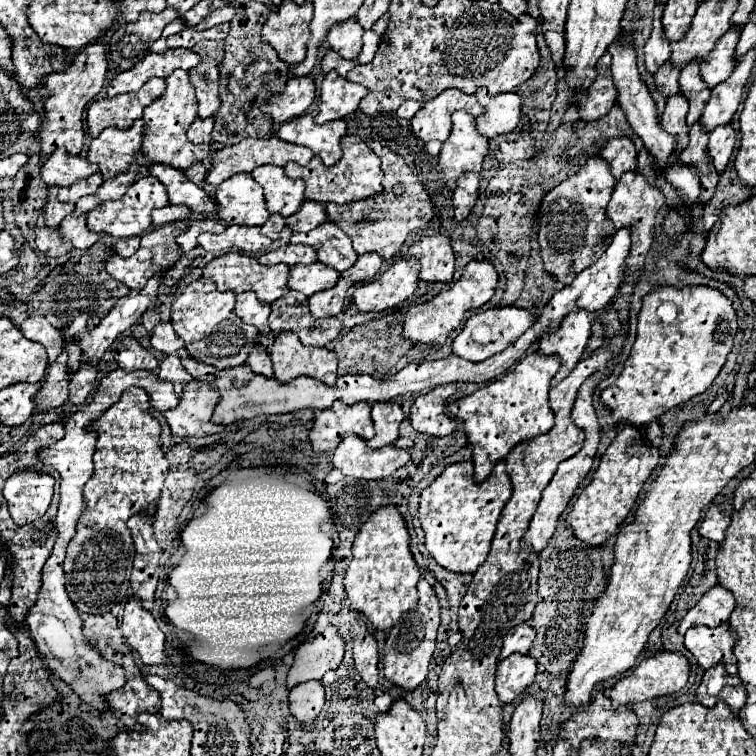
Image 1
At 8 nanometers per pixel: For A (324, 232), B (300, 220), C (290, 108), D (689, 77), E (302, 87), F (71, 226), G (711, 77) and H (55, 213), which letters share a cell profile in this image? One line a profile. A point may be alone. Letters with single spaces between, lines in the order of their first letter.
A
B
C E
D
F
G
H

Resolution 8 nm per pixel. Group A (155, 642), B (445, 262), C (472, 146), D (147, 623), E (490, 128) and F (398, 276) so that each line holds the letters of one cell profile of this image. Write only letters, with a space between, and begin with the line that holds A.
A D
B
C
E
F

